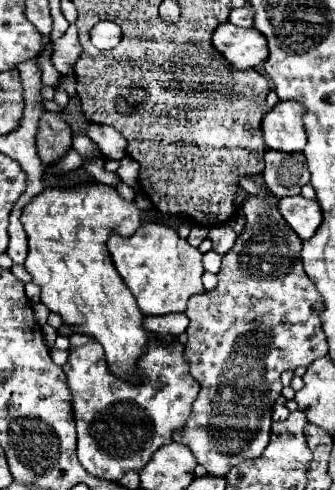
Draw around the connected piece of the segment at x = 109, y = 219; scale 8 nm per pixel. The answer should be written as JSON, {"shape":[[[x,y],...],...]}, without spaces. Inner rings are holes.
{"shape":[[[90,184],[78,188],[46,188],[42,196],[36,196],[24,212],[22,224],[28,234],[28,258],[24,262],[26,270],[32,274],[32,282],[42,290],[42,304],[56,312],[64,324],[72,328],[72,334],[84,334],[94,338],[104,348],[104,356],[108,362],[108,370],[126,382],[136,382],[140,378],[138,358],[146,352],[148,332],[144,330],[144,314],[136,308],[136,300],[120,284],[120,276],[116,276],[116,268],[112,268],[112,260],[106,250],[106,240],[112,232],[118,236],[132,236],[140,228],[140,210],[134,202],[128,202],[118,196],[118,192],[106,184]]]}

